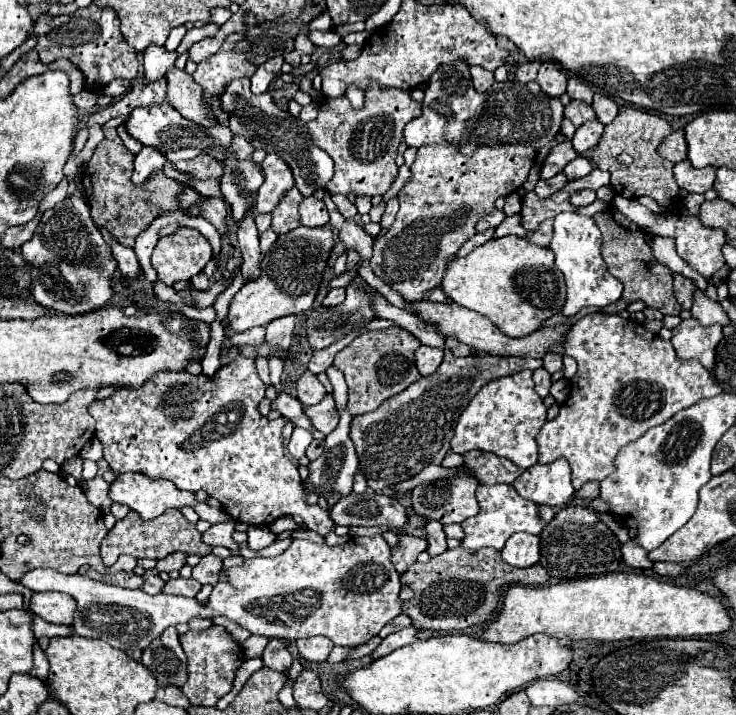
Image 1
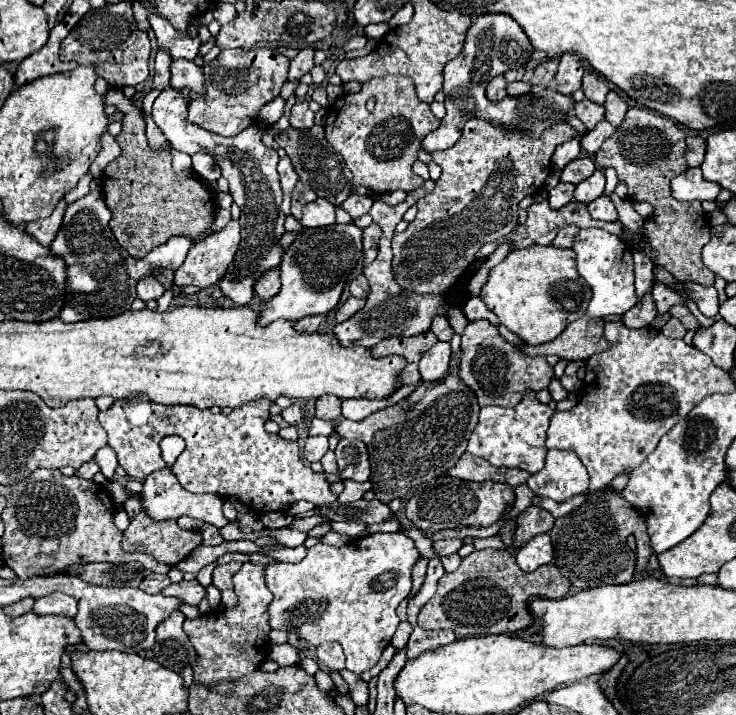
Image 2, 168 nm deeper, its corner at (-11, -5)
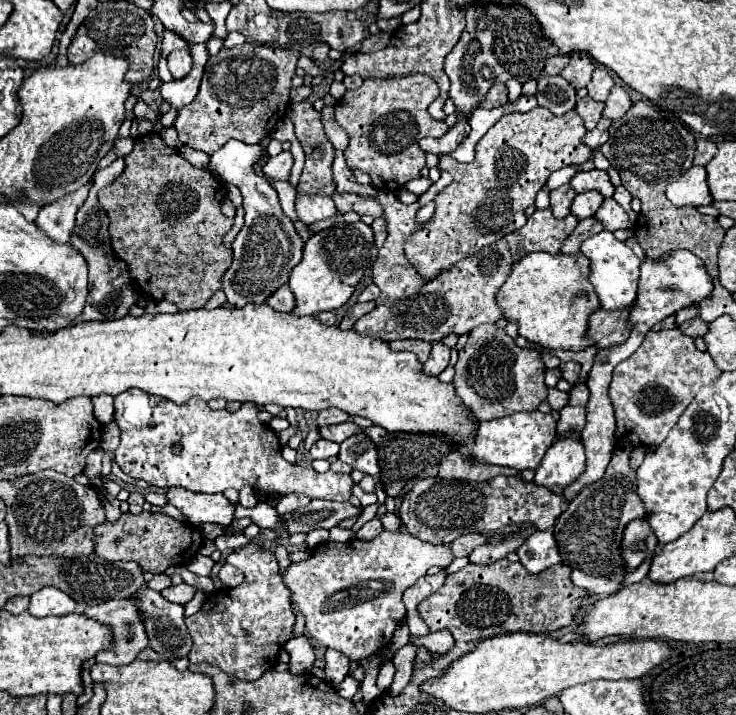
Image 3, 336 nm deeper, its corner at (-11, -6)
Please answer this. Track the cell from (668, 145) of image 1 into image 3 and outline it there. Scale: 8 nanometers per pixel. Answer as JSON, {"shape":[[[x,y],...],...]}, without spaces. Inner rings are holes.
{"shape":[[[698,139],[694,165],[708,165],[714,155],[716,155],[716,143],[710,139]]]}

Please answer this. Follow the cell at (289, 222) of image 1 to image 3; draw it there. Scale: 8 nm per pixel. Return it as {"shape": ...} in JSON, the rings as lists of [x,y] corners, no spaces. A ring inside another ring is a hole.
{"shape":[[[300,101],[300,103],[292,103],[288,115],[290,115],[290,119],[294,121],[294,127],[296,127],[296,139],[300,141],[300,145],[302,145],[302,149],[306,153],[306,165],[304,165],[302,175],[300,175],[298,191],[306,191],[306,193],[328,193],[328,195],[332,195],[336,191],[336,183],[332,179],[332,163],[334,163],[336,149],[332,147],[332,143],[324,135],[322,113],[316,111],[310,101]]]}

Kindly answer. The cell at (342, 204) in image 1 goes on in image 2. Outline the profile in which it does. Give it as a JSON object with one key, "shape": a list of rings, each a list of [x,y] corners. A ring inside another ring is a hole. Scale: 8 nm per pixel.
{"shape":[[[350,194],[350,196],[346,198],[346,202],[342,204],[342,208],[352,216],[352,220],[356,220],[356,218],[360,218],[360,216],[368,214],[368,212],[370,212],[370,208],[372,208],[372,204],[374,204],[374,200],[372,200],[370,196]]]}

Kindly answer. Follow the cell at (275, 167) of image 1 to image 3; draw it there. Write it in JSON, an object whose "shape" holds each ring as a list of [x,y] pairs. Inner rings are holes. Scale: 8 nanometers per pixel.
{"shape":[[[282,151],[280,155],[268,159],[268,163],[264,165],[264,173],[272,179],[288,181],[290,167],[292,167],[292,155],[290,155],[290,151]]]}

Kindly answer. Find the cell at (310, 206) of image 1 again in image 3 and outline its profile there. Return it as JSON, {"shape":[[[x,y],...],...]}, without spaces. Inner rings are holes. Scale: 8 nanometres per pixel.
{"shape":[[[298,193],[296,197],[296,213],[302,223],[316,223],[322,219],[328,219],[336,213],[334,201],[330,195],[324,193],[314,193],[314,195],[304,195]]]}

